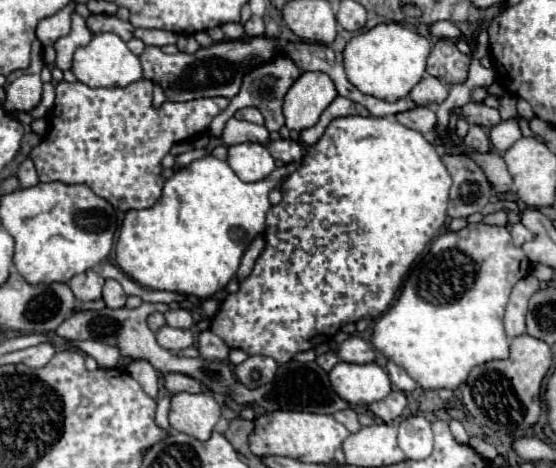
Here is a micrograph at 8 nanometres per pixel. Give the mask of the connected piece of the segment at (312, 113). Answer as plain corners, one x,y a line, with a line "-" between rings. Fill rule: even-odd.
302,73
284,95
282,113
286,117
286,127
294,131
304,131
316,125
322,111
334,101
336,95
336,87
326,73

